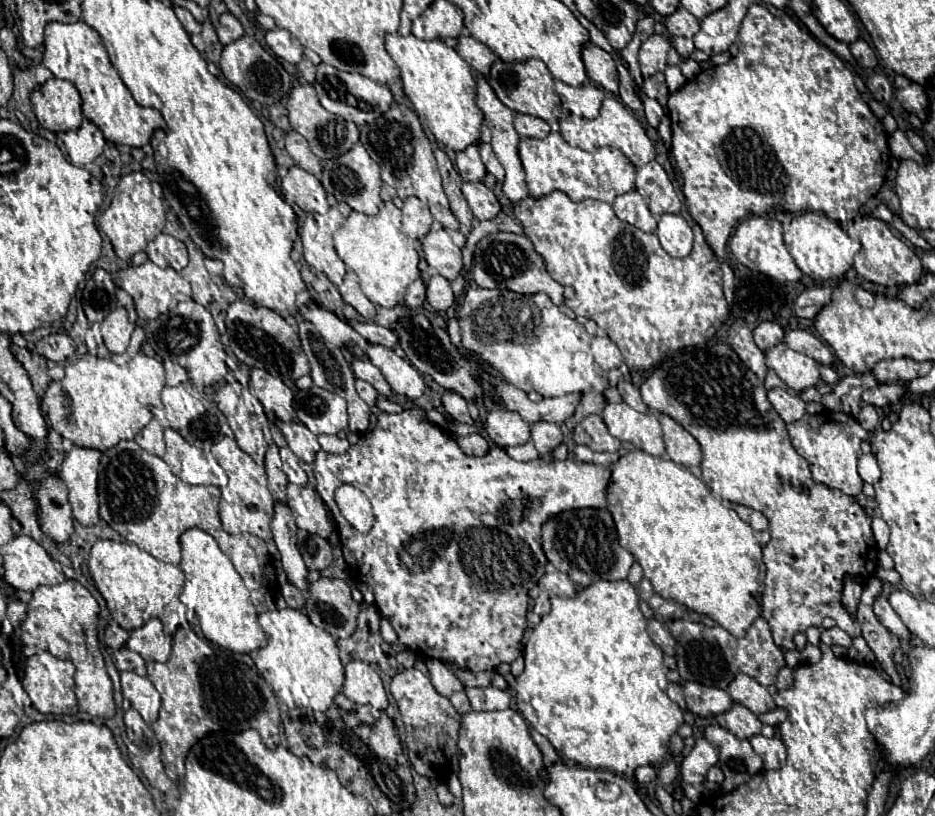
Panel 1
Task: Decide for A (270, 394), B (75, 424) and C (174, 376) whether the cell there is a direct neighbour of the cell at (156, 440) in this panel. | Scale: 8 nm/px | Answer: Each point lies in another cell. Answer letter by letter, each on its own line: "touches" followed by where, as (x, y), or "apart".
A: apart
B: touches (143, 428)
C: apart

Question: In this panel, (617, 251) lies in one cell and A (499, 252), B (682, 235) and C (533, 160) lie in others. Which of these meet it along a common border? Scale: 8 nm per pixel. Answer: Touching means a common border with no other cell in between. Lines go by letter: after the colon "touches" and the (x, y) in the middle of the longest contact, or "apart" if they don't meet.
A: touches (542, 260)
B: touches (670, 254)
C: touches (570, 197)

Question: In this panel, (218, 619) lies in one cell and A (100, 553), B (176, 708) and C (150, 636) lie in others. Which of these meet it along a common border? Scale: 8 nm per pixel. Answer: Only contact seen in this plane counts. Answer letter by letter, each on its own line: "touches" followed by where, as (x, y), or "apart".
A: touches (182, 585)
B: touches (219, 647)
C: apart

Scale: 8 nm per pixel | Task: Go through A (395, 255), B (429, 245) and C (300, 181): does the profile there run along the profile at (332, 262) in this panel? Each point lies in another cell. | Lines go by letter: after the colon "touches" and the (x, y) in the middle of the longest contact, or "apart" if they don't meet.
A: touches (334, 245)
B: apart
C: touches (319, 212)

